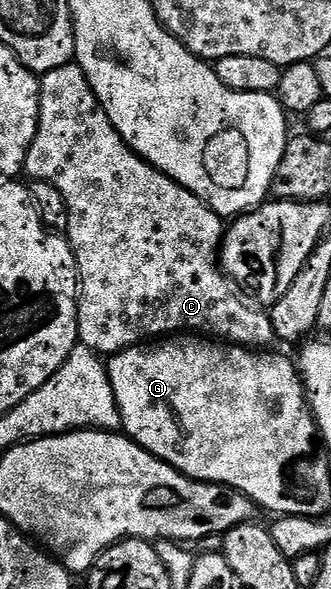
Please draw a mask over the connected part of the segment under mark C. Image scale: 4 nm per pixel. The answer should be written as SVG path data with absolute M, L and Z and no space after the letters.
M73 62L66 66L58 66L58 70L50 70L40 76L40 117L38 118L38 130L34 134L34 142L26 154L23 175L29 181L41 180L54 186L65 198L69 208L70 243L72 253L76 259L76 265L80 271L80 313L78 314L78 330L80 331L79 343L84 344L90 350L94 350L101 357L111 358L118 352L124 352L128 348L143 345L145 342L155 341L157 338L168 338L173 334L203 334L208 338L226 338L227 343L241 348L264 350L268 343L277 339L274 334L271 315L259 307L251 308L220 267L218 253L220 242L224 239L226 224L222 217L214 209L208 207L194 195L186 190L178 182L174 182L166 174L162 174L152 164L147 164L138 153L114 130L110 118L106 118L106 110L98 102L90 82L86 82L86 74L82 74L79 64Z

